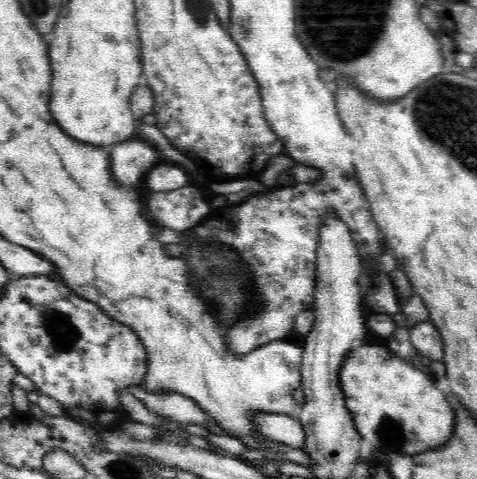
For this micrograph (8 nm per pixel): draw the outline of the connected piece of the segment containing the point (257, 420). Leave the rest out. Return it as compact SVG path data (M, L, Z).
M260 413L250 419L262 437L303 450L306 433L298 418L286 414Z

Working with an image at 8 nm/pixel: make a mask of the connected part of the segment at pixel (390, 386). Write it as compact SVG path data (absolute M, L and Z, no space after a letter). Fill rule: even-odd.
M382 341L352 349L343 360L340 370L340 387L358 433L385 456L392 453L414 456L419 452L439 449L452 438L455 411L450 408L446 396L438 390L435 383L435 379L416 370L410 362L392 354Z

